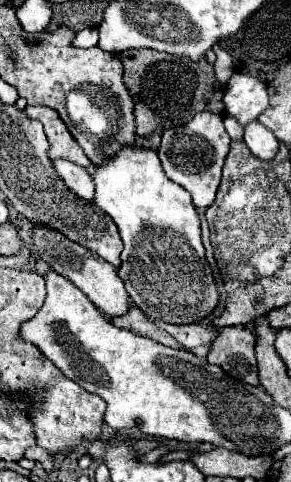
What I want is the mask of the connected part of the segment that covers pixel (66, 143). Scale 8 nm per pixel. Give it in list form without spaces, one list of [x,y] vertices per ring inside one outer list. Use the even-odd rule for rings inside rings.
[[[27,105],[25,113],[35,120],[39,120],[45,126],[45,134],[49,138],[51,150],[49,150],[49,158],[51,160],[69,160],[75,162],[83,168],[91,168],[91,160],[83,154],[81,146],[75,142],[75,138],[69,134],[69,130],[65,128],[65,124],[61,120],[59,114],[49,107],[30,106]]]

